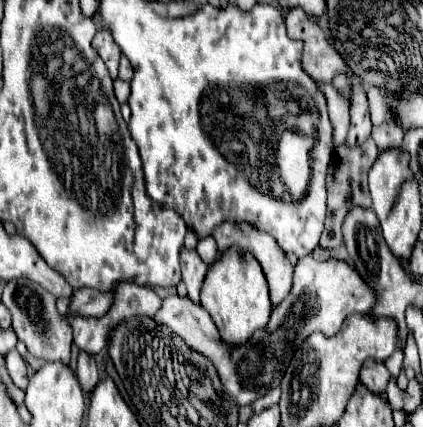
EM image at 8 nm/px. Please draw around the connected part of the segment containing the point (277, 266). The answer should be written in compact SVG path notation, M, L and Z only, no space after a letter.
M222 222L220 226L216 226L212 236L214 236L216 244L218 244L218 250L226 250L230 246L238 246L242 250L248 250L260 262L260 266L262 266L262 270L266 274L268 286L270 286L272 304L280 304L288 296L288 292L292 288L292 272L294 272L294 268L286 260L286 254L282 252L282 248L270 238L270 234L256 230L254 226L248 226L246 222Z

